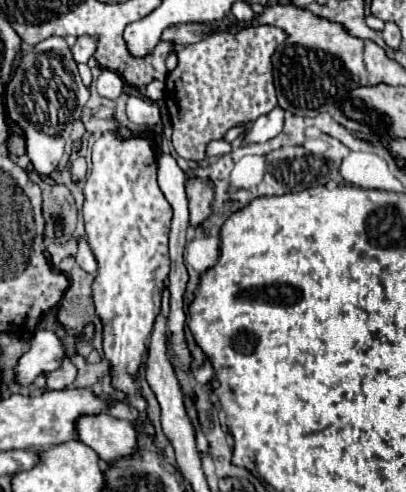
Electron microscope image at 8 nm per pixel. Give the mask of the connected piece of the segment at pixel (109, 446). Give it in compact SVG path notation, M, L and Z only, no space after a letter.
M109 412L79 416L75 428L79 440L93 448L105 462L111 462L111 458L127 456L137 446L137 432L133 424L113 418Z

